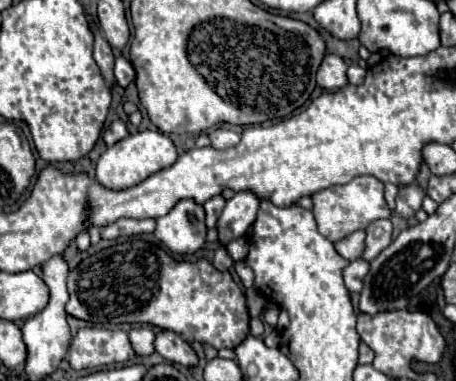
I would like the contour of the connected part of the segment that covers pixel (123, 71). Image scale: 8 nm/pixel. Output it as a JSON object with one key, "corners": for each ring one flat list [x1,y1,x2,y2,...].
{"corners":[[119,56,119,58,115,60,115,80,117,80,117,84,119,84,121,88,125,88,129,82,133,82,133,78,135,78,133,66,131,66,123,56]]}

